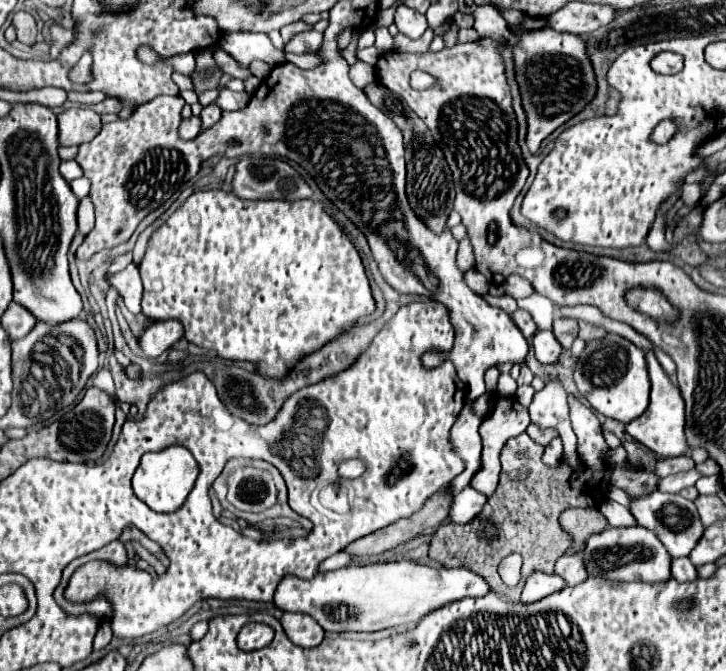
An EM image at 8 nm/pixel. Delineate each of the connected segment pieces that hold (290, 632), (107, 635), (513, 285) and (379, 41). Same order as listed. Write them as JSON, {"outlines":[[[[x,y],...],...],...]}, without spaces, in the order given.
{"outlines":[[[[284,629],[284,633],[288,635],[288,639],[304,649],[312,649],[316,645],[322,643],[326,631],[324,629]]],[[[102,621],[102,627],[98,629],[98,635],[94,637],[94,649],[104,649],[112,639],[112,629],[110,629],[110,621]]],[[[518,275],[508,277],[506,283],[504,283],[504,289],[506,289],[506,293],[508,293],[510,297],[514,297],[514,299],[522,299],[522,297],[528,297],[528,295],[534,293],[532,283],[526,281],[524,277],[518,277]]],[[[380,27],[374,31],[376,40],[375,47],[378,49],[378,53],[386,53],[386,51],[392,51],[394,49],[394,37],[389,33],[387,27]]]]}

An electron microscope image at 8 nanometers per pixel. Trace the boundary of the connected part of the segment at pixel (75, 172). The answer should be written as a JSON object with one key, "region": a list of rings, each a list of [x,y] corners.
{"region":[[[64,161],[64,163],[60,163],[60,175],[64,175],[64,179],[66,179],[66,181],[72,181],[72,179],[80,177],[80,175],[82,175],[82,171],[80,171],[78,163]]]}

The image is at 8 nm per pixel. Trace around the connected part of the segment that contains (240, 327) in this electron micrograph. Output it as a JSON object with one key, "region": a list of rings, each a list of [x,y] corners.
{"region":[[[210,189],[210,191],[194,191],[172,215],[170,219],[154,231],[150,237],[146,255],[140,263],[140,275],[144,281],[144,297],[142,297],[142,315],[146,319],[154,321],[168,321],[176,319],[184,327],[184,337],[190,343],[196,343],[198,347],[204,349],[214,349],[222,359],[232,359],[232,361],[250,361],[256,365],[258,375],[266,379],[282,379],[292,371],[306,355],[318,351],[326,343],[334,341],[338,335],[348,331],[360,317],[374,313],[376,303],[370,291],[368,277],[364,273],[362,259],[348,239],[348,235],[338,227],[338,223],[322,209],[320,203],[312,199],[302,199],[302,201],[242,201],[234,193],[226,193],[220,189]]]}

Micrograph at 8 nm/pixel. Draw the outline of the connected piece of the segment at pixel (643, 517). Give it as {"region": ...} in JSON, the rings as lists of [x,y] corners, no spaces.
{"region":[[[654,491],[654,495],[646,495],[642,499],[632,501],[632,515],[636,517],[638,525],[642,525],[642,527],[646,527],[658,535],[658,539],[664,543],[664,547],[668,549],[668,553],[674,559],[676,557],[688,557],[704,533],[704,525],[700,521],[700,515],[696,511],[694,501],[684,499],[682,495]]]}

